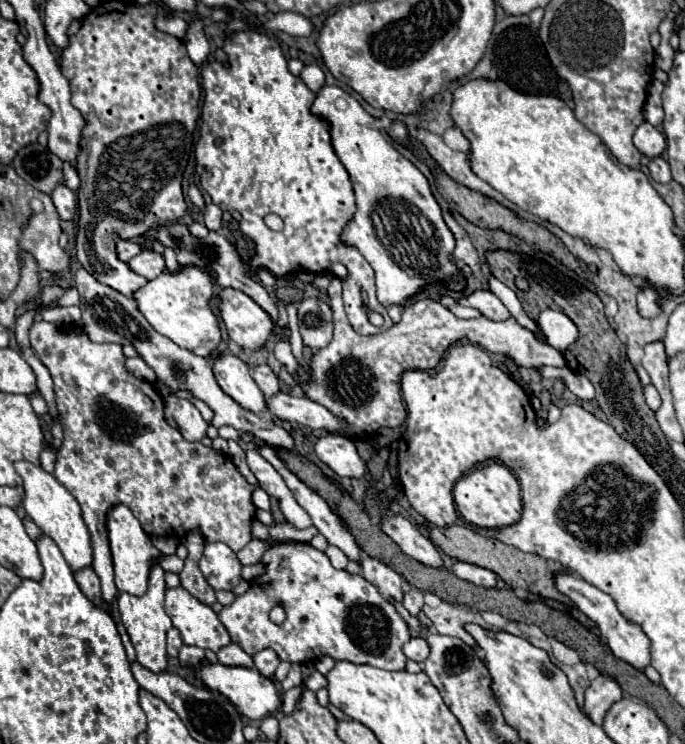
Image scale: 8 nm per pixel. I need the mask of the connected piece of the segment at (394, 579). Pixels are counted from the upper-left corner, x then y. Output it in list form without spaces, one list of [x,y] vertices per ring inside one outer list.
[[[362,555],[360,559],[360,565],[362,565],[362,571],[364,571],[364,577],[376,585],[376,589],[386,597],[386,599],[396,599],[396,601],[402,601],[402,575],[396,573],[392,567],[384,565],[380,559],[376,557],[370,557],[370,555]]]

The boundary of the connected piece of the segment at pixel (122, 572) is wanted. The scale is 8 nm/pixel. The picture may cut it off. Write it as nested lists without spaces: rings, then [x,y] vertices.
[[[114,505],[106,515],[106,527],[108,527],[108,539],[110,539],[110,551],[112,551],[112,563],[114,563],[114,583],[118,591],[126,591],[132,595],[142,595],[148,585],[150,567],[154,563],[160,563],[164,571],[180,573],[184,569],[184,561],[176,555],[162,555],[154,545],[152,539],[142,531],[138,519],[132,515],[132,511],[126,505]]]

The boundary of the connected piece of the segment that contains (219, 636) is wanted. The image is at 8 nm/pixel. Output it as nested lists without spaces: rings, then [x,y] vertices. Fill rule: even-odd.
[[[184,587],[166,591],[166,613],[186,645],[218,651],[230,643],[230,635],[218,615],[192,597]]]

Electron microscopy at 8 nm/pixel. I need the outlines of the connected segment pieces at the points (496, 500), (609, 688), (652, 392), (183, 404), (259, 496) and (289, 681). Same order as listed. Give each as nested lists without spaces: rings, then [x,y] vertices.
[[[484,465],[478,469],[472,469],[466,473],[456,485],[454,485],[454,501],[460,511],[460,515],[476,525],[486,529],[500,529],[516,523],[522,515],[522,503],[520,503],[520,485],[516,477],[504,467],[504,465]]]
[[[598,675],[592,685],[586,689],[586,715],[596,723],[602,725],[608,709],[624,697],[624,691],[612,677]]]
[[[650,385],[650,387],[646,387],[646,389],[644,389],[644,395],[646,395],[646,403],[648,403],[648,407],[650,407],[652,411],[656,411],[656,409],[660,409],[660,405],[662,405],[662,399],[660,399],[660,395],[658,395],[658,391],[654,389],[654,385]]]
[[[166,397],[164,401],[164,411],[166,411],[166,419],[180,429],[182,437],[188,441],[200,441],[206,435],[206,421],[202,419],[200,411],[186,399],[178,399],[178,397]]]
[[[256,489],[254,491],[254,495],[252,495],[252,503],[258,507],[258,509],[264,509],[264,511],[272,511],[270,509],[270,497],[268,497],[268,493],[264,491],[264,489]]]
[[[292,665],[292,669],[290,669],[290,673],[288,673],[288,677],[282,681],[282,689],[284,691],[288,691],[288,689],[292,689],[292,687],[298,687],[302,683],[302,673],[300,673],[300,665]]]

